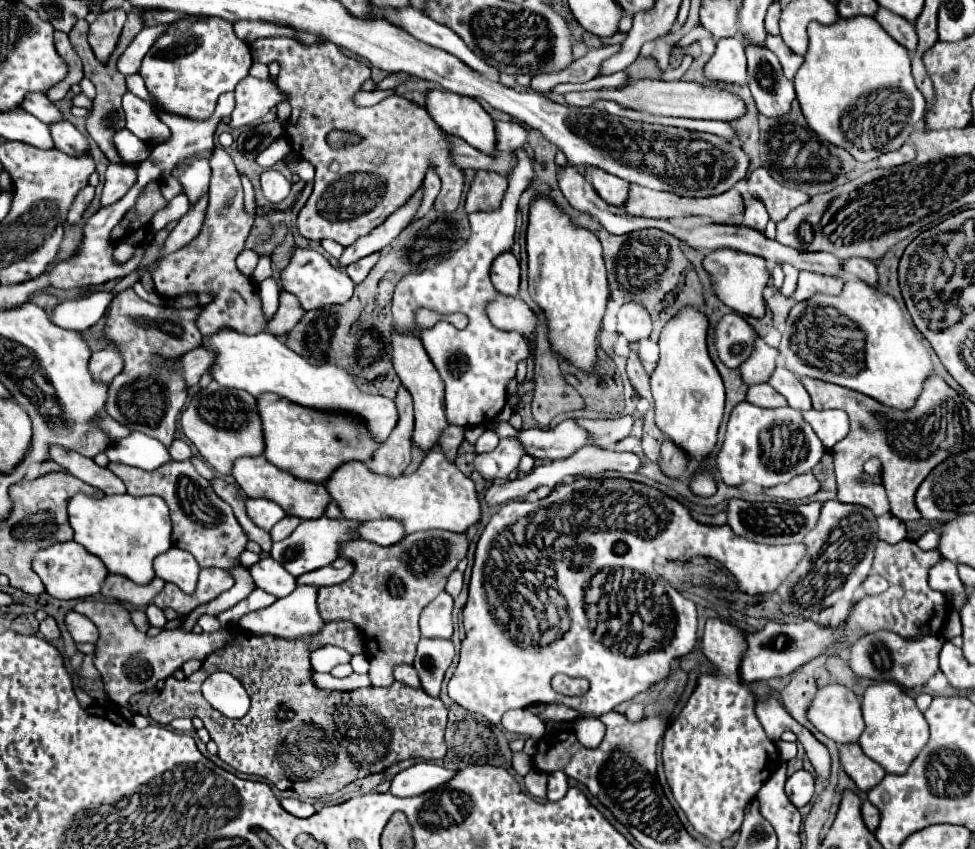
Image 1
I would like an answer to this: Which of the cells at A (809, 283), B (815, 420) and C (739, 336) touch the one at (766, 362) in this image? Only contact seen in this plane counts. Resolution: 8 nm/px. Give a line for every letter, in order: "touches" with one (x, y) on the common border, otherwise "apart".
A: apart
B: apart
C: touches (750, 353)

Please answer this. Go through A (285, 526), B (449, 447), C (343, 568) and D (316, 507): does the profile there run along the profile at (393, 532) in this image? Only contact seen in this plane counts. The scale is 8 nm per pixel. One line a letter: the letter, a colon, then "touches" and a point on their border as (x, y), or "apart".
A: apart
B: apart
C: apart
D: apart

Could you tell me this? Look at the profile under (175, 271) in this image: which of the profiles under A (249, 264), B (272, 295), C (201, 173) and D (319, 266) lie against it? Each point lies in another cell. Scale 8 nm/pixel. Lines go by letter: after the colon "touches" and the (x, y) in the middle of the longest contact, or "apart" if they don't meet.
A: touches (238, 268)
B: touches (262, 305)
C: touches (210, 175)
D: touches (297, 299)

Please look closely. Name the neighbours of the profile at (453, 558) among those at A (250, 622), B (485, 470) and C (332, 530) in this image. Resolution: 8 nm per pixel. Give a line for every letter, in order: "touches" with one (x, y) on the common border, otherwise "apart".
A: touches (317, 607)
B: apart
C: touches (348, 543)

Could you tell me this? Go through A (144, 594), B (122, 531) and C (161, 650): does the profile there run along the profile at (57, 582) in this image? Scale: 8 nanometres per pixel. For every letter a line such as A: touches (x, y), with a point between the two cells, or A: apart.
A: touches (102, 583)
B: touches (93, 554)
C: touches (85, 598)

